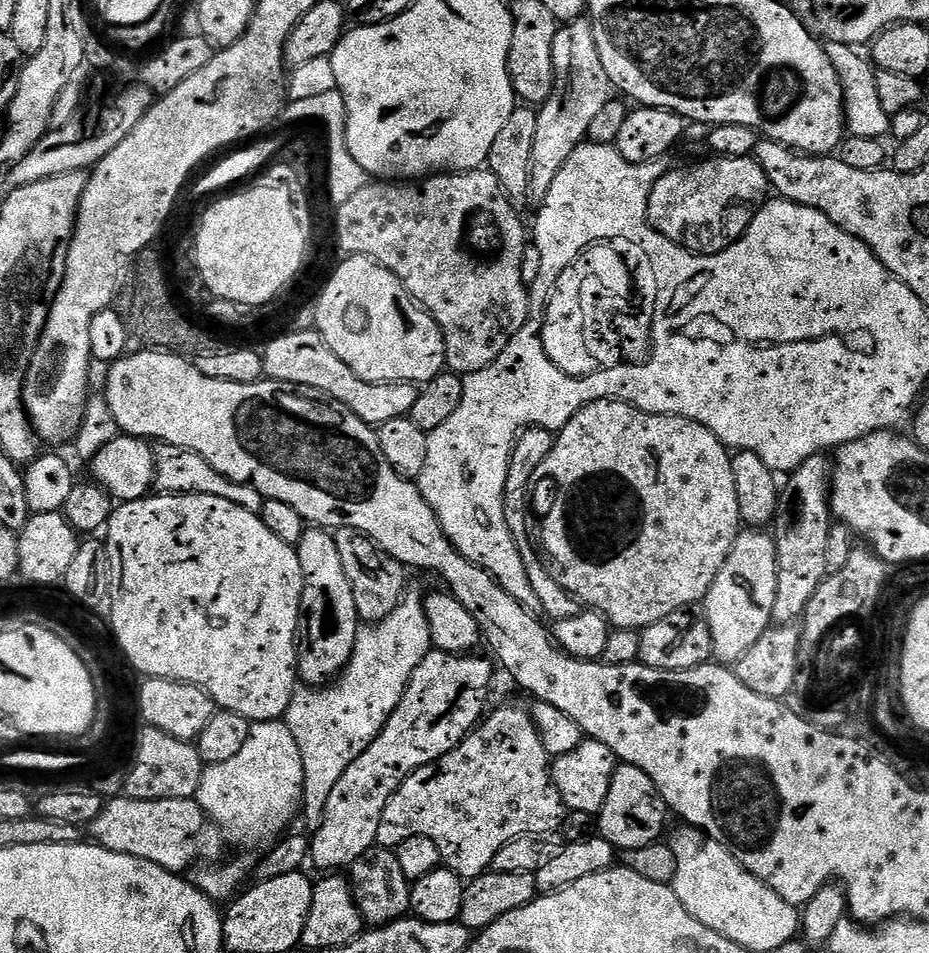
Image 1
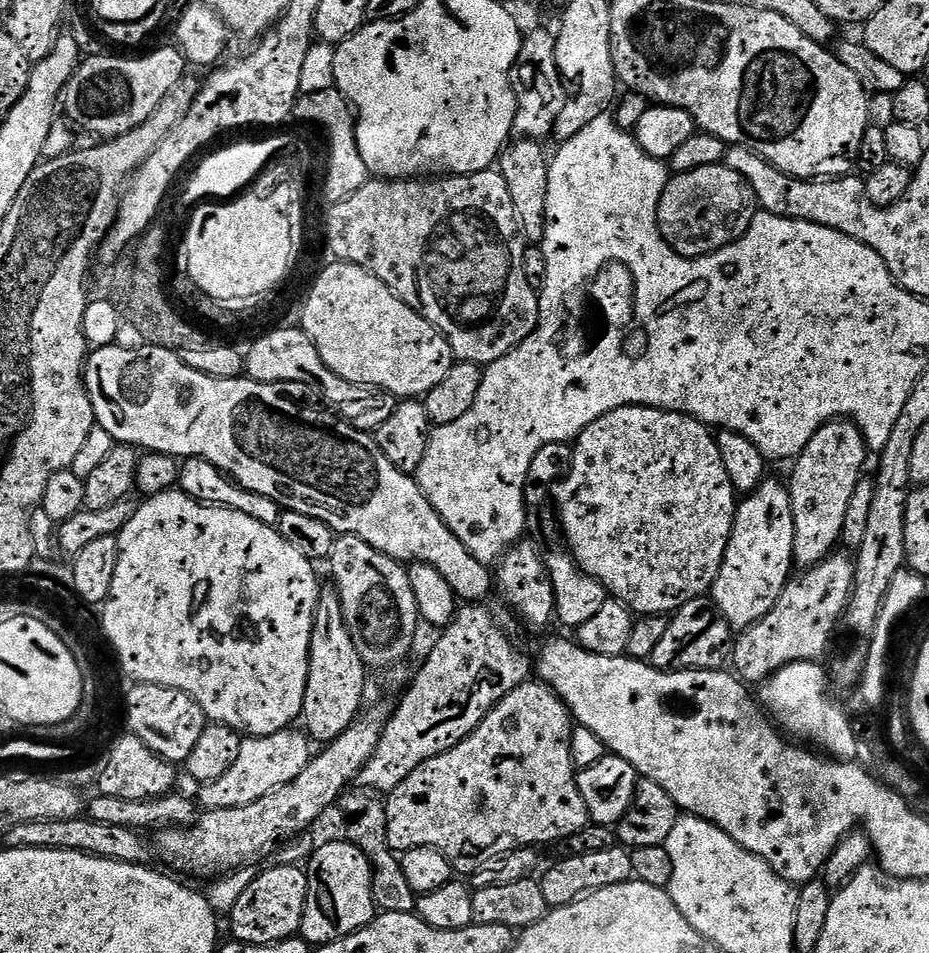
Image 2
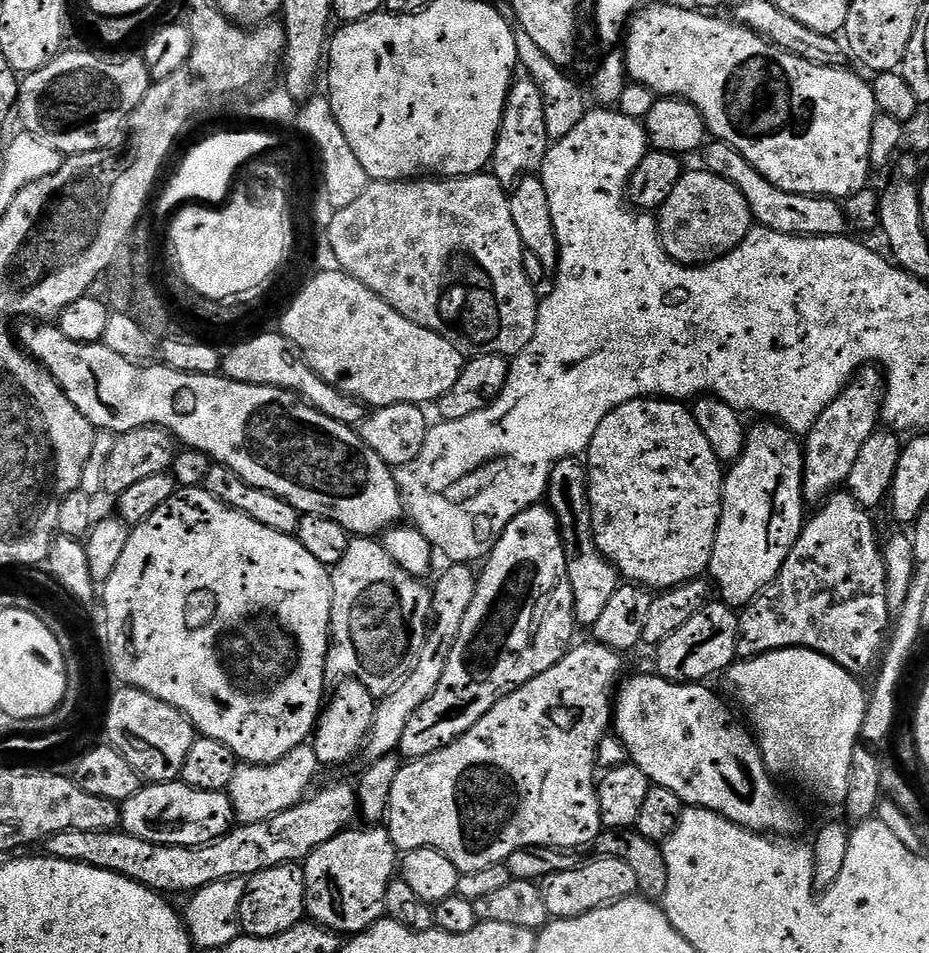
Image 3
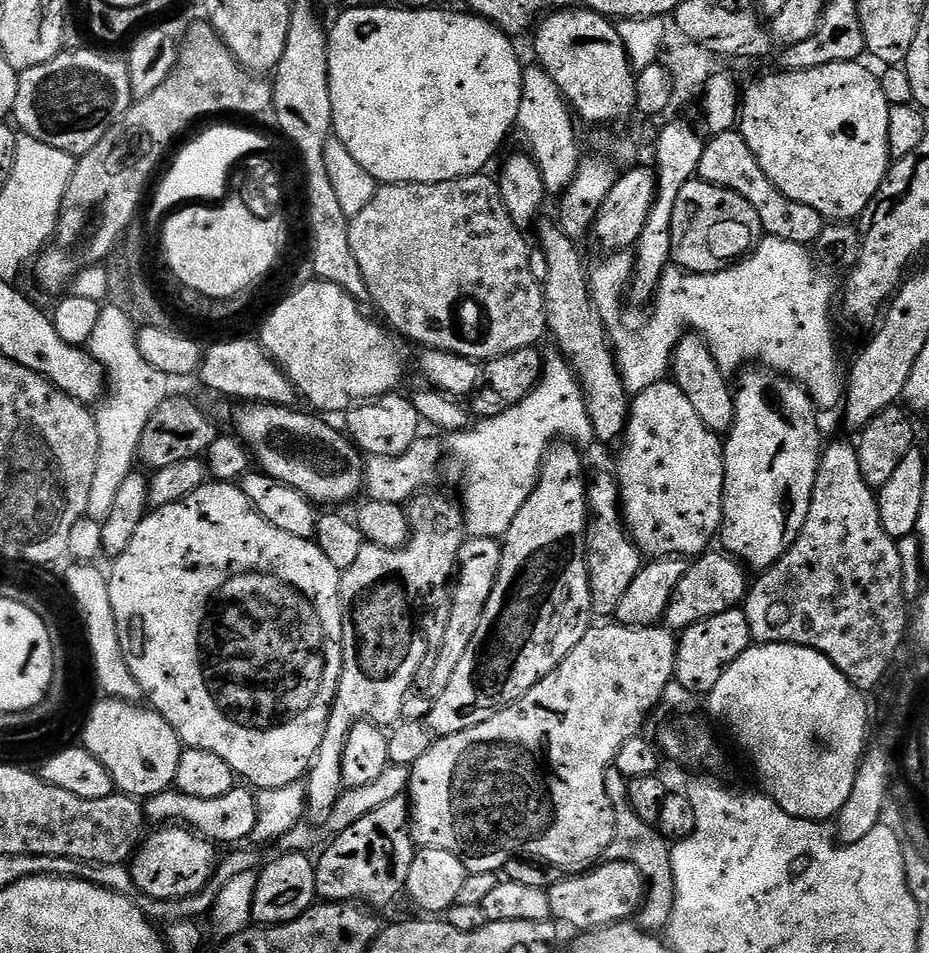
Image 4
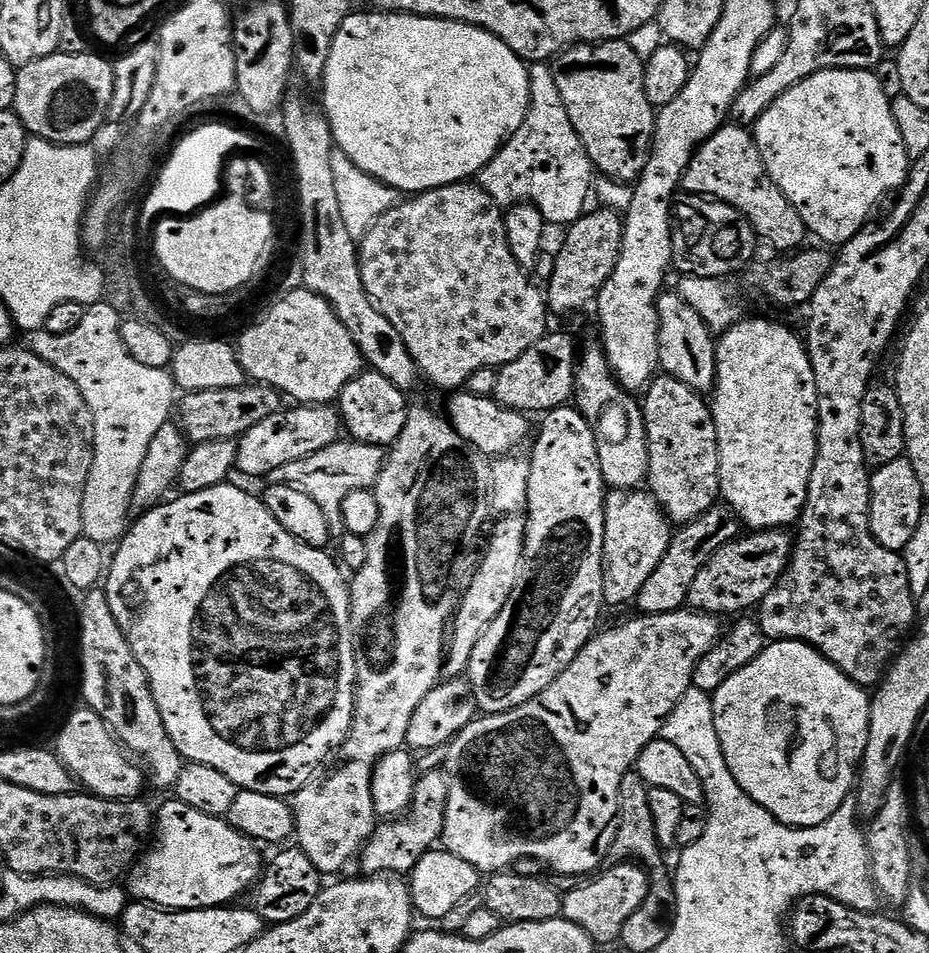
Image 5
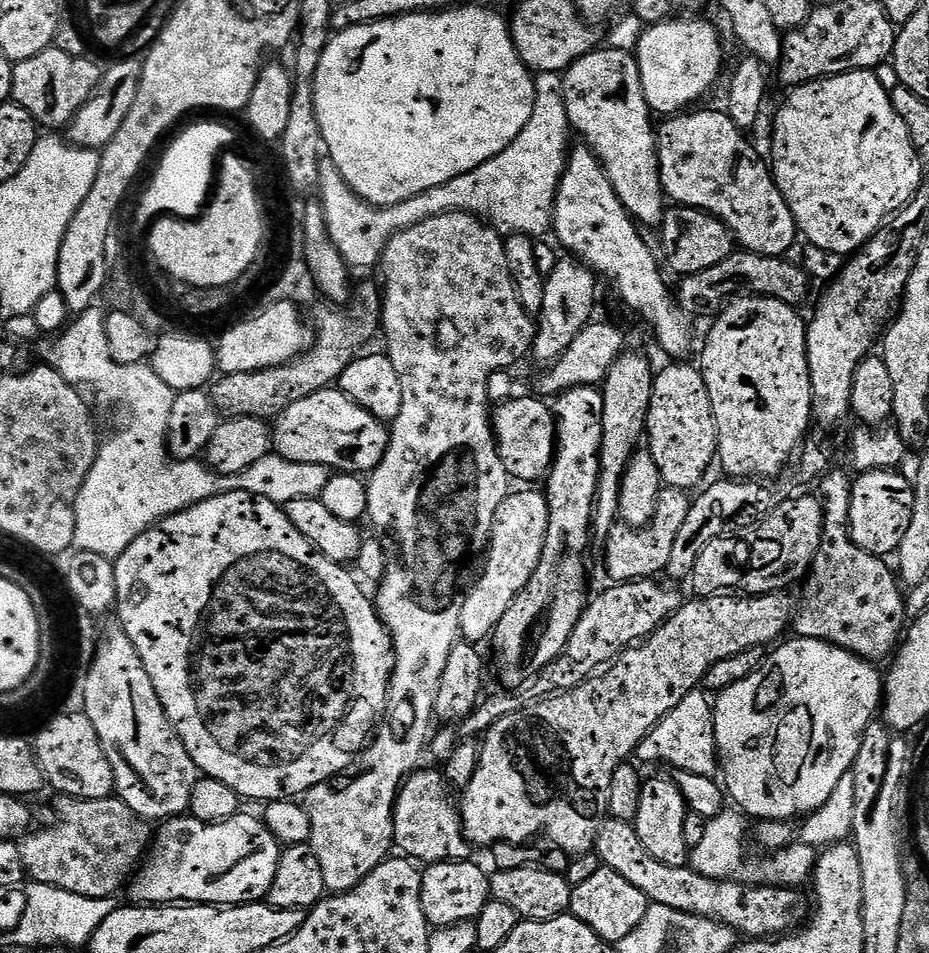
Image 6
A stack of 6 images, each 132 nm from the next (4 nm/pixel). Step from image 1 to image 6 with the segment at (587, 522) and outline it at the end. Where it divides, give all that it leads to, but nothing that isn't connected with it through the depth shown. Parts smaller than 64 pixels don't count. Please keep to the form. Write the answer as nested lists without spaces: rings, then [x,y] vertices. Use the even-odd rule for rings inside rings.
[[[668,362],[661,372],[659,369],[655,373],[648,411],[646,448],[652,453],[654,462],[658,462],[661,481],[667,487],[693,490],[705,483],[704,475],[717,459],[718,430],[704,375],[699,367],[692,365],[691,368],[684,363],[688,362]]]

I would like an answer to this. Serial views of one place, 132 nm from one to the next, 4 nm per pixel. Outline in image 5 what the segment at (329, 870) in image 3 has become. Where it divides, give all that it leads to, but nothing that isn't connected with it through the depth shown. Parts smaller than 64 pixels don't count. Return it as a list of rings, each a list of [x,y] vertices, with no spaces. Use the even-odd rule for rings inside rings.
[[[443,771],[419,773],[412,806],[399,818],[377,823],[372,837],[358,857],[358,865],[365,877],[385,874],[411,874],[414,866],[426,853],[437,847],[444,830],[444,814],[448,797],[448,777]]]

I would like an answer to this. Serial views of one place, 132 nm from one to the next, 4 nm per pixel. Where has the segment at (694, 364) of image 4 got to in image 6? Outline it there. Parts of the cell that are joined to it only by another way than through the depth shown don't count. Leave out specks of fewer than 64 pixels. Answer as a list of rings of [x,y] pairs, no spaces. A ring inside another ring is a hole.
[[[579,147],[571,149],[570,155],[567,157],[567,168],[564,170],[564,176],[561,178],[557,190],[551,226],[551,231],[554,235],[556,234],[555,243],[560,248],[564,247],[568,251],[565,253],[571,254],[581,264],[588,265],[593,272],[597,274],[605,272],[612,279],[612,284],[616,287],[617,294],[624,299],[625,306],[633,308],[652,327],[652,332],[656,335],[661,350],[668,355],[668,358],[687,357],[684,355],[692,348],[693,317],[682,310],[670,284],[668,288],[659,266],[656,265],[655,254],[648,249],[647,242],[640,237],[641,229],[622,206],[618,194],[614,194],[614,186],[610,186],[610,178],[604,167],[601,166],[599,158],[593,154],[591,148]]]

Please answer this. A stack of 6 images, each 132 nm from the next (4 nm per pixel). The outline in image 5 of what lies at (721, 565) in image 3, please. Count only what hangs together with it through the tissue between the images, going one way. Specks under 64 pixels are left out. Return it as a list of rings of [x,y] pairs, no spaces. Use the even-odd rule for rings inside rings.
[[[741,318],[732,325],[731,328],[726,329],[719,339],[716,340],[716,387],[710,396],[710,407],[712,409],[712,417],[714,418],[714,426],[718,434],[718,458],[720,459],[720,494],[723,503],[727,504],[729,508],[735,512],[736,516],[741,522],[741,525],[748,530],[784,530],[789,526],[787,524],[795,525],[799,521],[800,515],[804,512],[804,503],[808,497],[808,487],[810,486],[810,470],[814,470],[814,458],[816,457],[816,435],[818,434],[818,386],[814,382],[814,370],[812,363],[808,357],[808,349],[805,341],[800,340],[787,328],[784,324],[779,324],[776,320],[747,320]]]

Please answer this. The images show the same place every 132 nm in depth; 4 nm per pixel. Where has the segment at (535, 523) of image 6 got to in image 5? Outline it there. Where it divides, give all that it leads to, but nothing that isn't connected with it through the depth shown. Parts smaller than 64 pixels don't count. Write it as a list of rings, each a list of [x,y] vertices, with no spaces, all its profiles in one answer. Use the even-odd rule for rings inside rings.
[[[520,514],[500,516],[497,521],[492,528],[492,537],[488,540],[488,549],[485,550],[464,597],[459,597],[458,607],[450,624],[450,635],[446,640],[446,659],[442,669],[443,679],[446,680],[454,680],[467,673],[470,654],[474,654],[478,638],[482,638],[490,622],[498,618],[498,610],[506,606],[506,598],[510,598],[510,590],[514,590],[514,582],[518,582],[518,570],[524,549],[525,517]]]

